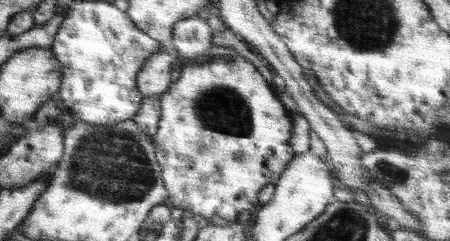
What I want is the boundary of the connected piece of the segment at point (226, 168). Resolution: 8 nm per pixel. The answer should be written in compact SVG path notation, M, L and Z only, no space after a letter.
M237 55L215 56L202 64L183 66L179 79L160 100L161 119L152 143L161 167L161 180L170 196L168 204L215 225L238 221L239 213L246 210L255 212L259 191L267 184L276 185L294 157L290 146L294 114L286 109L253 63Z

